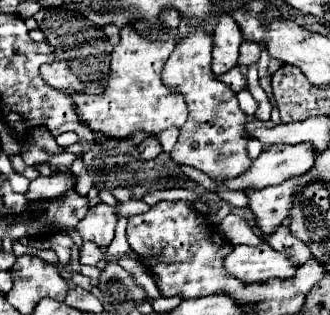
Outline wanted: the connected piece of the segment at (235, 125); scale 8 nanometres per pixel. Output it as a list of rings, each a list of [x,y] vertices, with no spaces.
[[[194,31],[190,37],[180,41],[162,71],[162,83],[178,91],[188,105],[188,119],[180,127],[178,143],[174,145],[170,157],[178,165],[190,165],[200,169],[212,179],[234,179],[246,173],[252,159],[246,153],[248,139],[242,135],[246,123],[246,113],[238,107],[236,93],[220,83],[210,69],[212,61],[212,37],[204,31]]]

